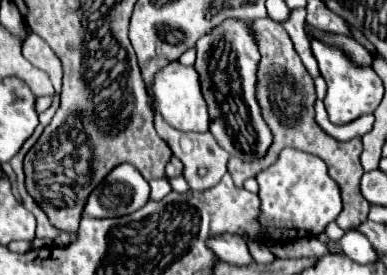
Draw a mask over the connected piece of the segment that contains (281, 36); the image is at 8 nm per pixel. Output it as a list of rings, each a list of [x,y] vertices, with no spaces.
[[[259,18],[257,22],[253,22],[253,26],[255,26],[253,32],[257,34],[260,52],[259,68],[257,68],[259,84],[257,84],[255,92],[257,92],[257,100],[259,100],[259,106],[263,112],[263,120],[267,120],[267,126],[273,132],[273,144],[271,144],[267,156],[247,162],[247,164],[243,164],[243,160],[239,160],[239,158],[229,158],[227,170],[233,178],[233,182],[237,186],[243,186],[243,182],[247,178],[257,176],[263,168],[267,168],[271,162],[275,162],[279,152],[287,146],[315,154],[321,160],[325,160],[325,164],[329,168],[329,176],[339,184],[341,194],[343,194],[343,212],[339,214],[339,218],[335,222],[343,230],[357,228],[359,224],[363,224],[367,220],[367,214],[371,208],[371,204],[359,192],[359,180],[365,172],[359,162],[361,138],[355,138],[349,142],[337,142],[335,138],[327,136],[319,128],[319,124],[315,124],[315,100],[317,100],[315,84],[313,84],[313,78],[309,76],[307,68],[303,68],[303,62],[293,48],[289,34],[285,32],[285,28],[279,22],[273,22],[271,18]]]

